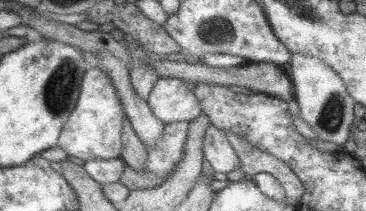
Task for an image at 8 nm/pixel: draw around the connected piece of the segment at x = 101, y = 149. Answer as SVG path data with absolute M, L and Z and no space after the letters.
M88 67L81 83L76 107L62 128L57 145L68 157L74 156L84 162L119 159L122 156L124 120L123 107L108 75L98 67Z

